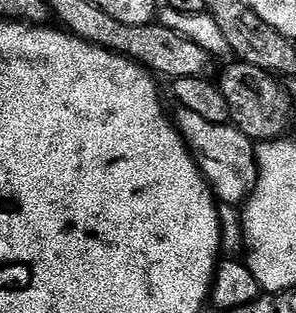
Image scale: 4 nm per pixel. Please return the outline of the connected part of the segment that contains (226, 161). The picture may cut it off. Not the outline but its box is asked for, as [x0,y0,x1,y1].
[173,109,258,206]

